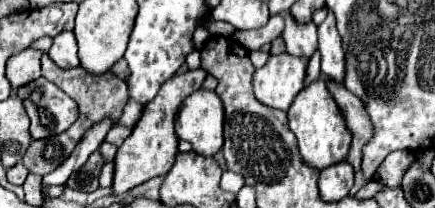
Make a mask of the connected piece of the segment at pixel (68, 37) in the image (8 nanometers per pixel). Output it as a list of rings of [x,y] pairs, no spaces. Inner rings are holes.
[[[60,33],[54,37],[54,43],[52,43],[48,55],[58,67],[72,69],[72,67],[80,65],[76,51],[78,51],[78,47],[76,47],[74,33]]]

